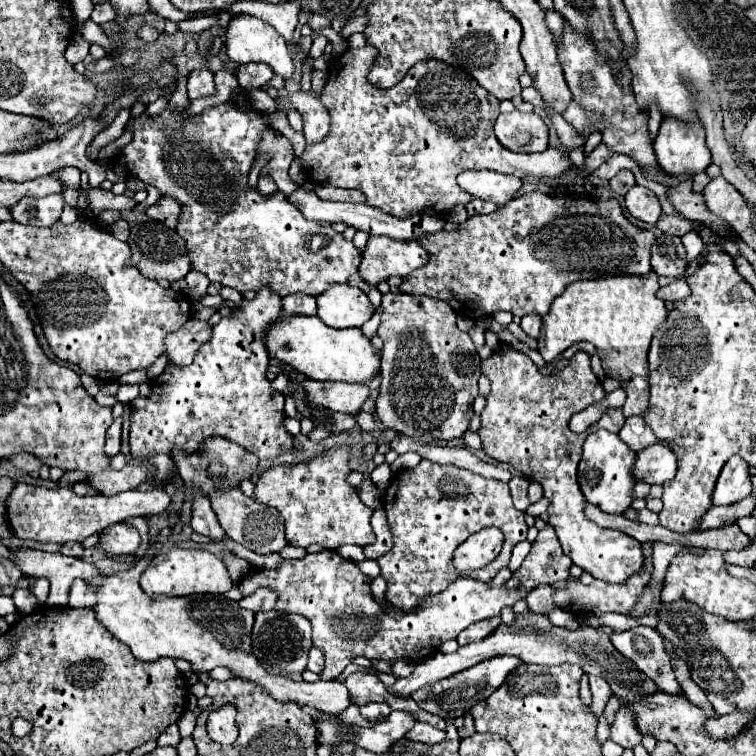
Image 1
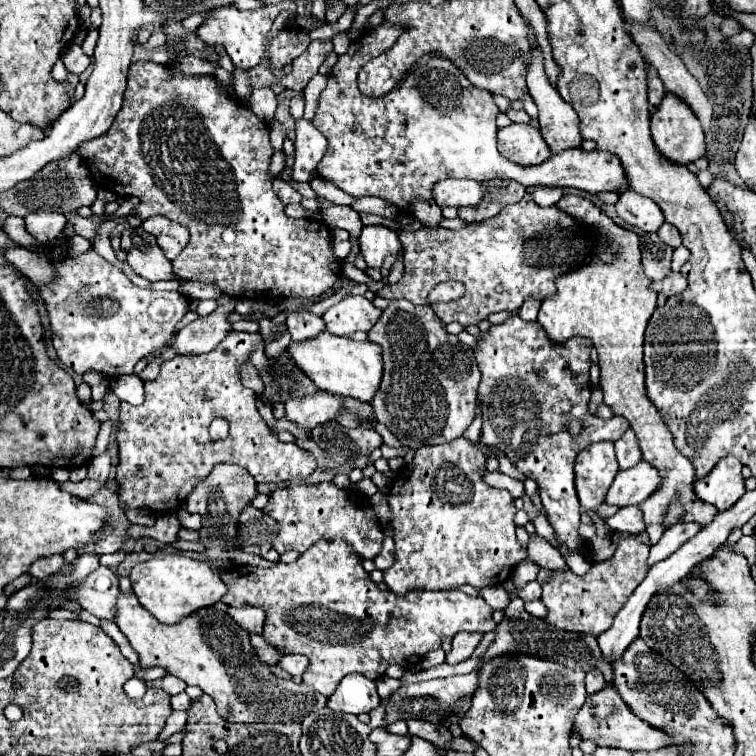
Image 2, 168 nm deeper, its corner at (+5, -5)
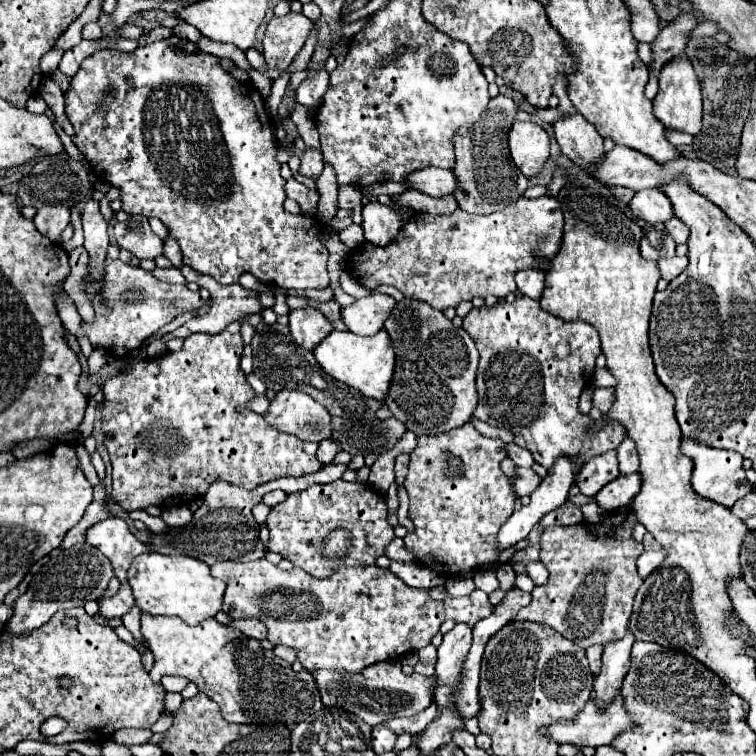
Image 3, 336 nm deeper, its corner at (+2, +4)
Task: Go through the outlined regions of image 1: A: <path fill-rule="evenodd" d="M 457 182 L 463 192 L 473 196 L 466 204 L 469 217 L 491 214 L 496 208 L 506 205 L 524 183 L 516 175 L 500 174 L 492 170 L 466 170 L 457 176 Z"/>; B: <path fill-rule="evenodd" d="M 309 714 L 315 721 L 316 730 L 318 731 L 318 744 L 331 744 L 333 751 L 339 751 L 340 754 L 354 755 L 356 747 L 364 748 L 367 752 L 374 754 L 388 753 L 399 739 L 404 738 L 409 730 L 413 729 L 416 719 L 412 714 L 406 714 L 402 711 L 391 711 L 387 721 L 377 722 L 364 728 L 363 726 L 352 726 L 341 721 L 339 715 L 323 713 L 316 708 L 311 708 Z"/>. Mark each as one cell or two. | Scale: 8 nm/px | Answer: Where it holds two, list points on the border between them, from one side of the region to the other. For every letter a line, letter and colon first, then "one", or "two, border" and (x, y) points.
A: two, border (473, 199), (478, 198), (491, 201), (497, 207)
B: one

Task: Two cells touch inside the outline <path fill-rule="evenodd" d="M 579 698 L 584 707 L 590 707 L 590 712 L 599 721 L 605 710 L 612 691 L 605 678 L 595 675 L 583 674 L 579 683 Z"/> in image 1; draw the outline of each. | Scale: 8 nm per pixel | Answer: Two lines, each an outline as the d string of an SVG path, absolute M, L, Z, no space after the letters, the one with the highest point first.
M584 673L579 683L579 698L581 698L582 705L584 705L584 707L590 707L593 699L593 696L590 692L588 676L588 674Z
M589 675L589 687L593 696L590 706L590 712L595 716L596 721L599 721L605 710L609 697L612 696L612 691L609 683L605 678L595 675Z

